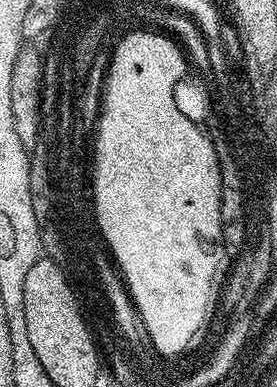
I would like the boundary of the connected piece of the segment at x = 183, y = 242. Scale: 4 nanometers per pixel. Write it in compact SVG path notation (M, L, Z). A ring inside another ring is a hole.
M156 29L132 31L129 35L122 36L120 44L117 46L115 44L111 50L112 75L104 77L106 81L104 123L98 125L98 137L94 144L92 179L98 192L98 218L104 222L104 232L111 239L115 264L122 267L122 273L127 274L125 283L127 283L129 295L136 291L138 303L135 306L138 315L145 323L146 332L161 349L179 349L185 344L186 339L196 331L200 331L201 326L209 328L217 314L221 294L225 290L225 282L230 275L230 256L223 244L222 173L219 169L218 153L215 152L215 147L204 128L180 113L178 106L175 105L175 87L185 78L186 68L180 64L180 55L176 55L174 41L166 41L166 37L162 37Z

